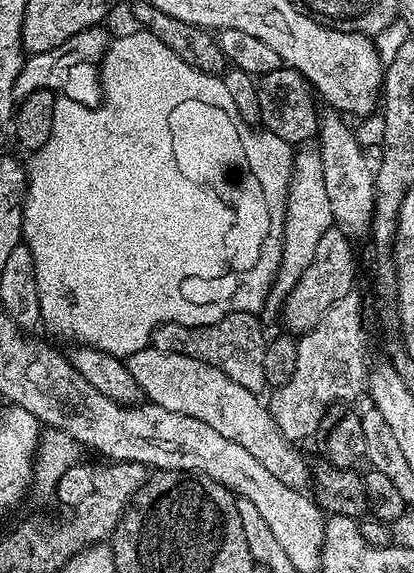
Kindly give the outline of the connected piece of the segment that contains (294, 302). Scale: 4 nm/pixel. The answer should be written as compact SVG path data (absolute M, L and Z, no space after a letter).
M331 226L324 238L320 238L316 254L312 254L312 262L308 262L308 270L304 270L300 282L296 282L296 290L292 290L288 302L282 307L281 319L284 324L286 320L291 333L301 334L316 326L333 301L347 299L355 291L354 275L358 272L358 260L354 257L354 248L350 243L351 237L337 226Z

